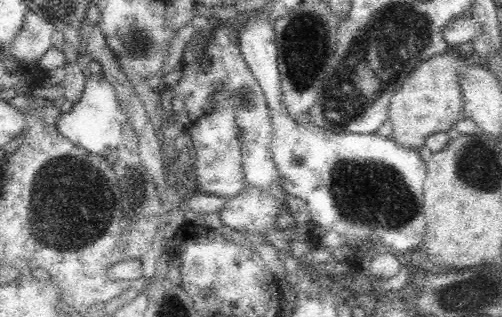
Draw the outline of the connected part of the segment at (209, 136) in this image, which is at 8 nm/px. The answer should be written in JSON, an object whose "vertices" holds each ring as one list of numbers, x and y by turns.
{"vertices":[[222,93,217,97,213,112,188,123,189,144,196,150,195,174,200,192,216,195,220,198,232,198,244,188,241,146,238,129,233,117,234,105]]}

